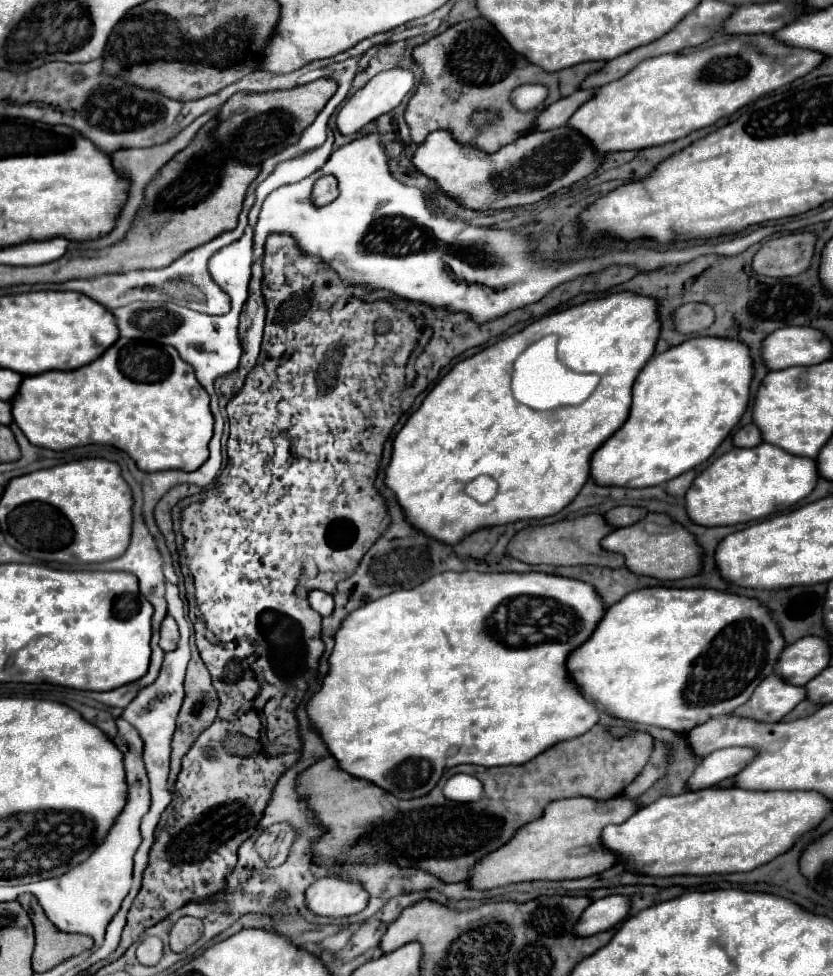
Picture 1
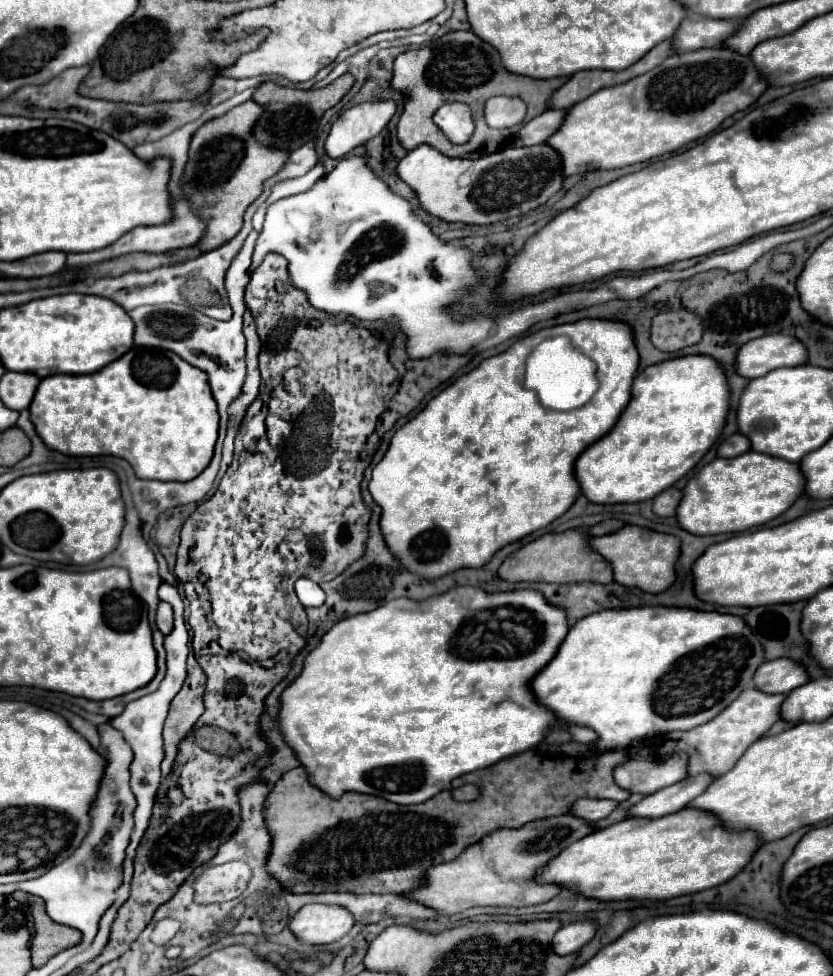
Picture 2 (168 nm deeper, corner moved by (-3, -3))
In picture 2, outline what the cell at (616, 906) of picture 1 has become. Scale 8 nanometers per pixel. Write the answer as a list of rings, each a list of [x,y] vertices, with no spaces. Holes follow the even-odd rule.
[[[576,921],[570,925],[564,925],[556,935],[554,935],[554,951],[558,955],[568,955],[568,953],[576,953],[578,949],[582,949],[588,941],[592,941],[592,937],[596,935],[598,925],[596,921]]]

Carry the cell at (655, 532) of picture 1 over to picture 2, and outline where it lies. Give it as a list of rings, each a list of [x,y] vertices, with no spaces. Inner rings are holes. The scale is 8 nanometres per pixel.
[[[628,525],[612,535],[594,537],[592,547],[612,563],[614,581],[624,583],[626,587],[638,587],[648,593],[662,593],[676,581],[674,565],[680,557],[680,539],[674,535]]]

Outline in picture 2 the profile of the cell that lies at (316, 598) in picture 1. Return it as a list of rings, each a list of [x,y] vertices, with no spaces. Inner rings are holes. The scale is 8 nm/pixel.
[[[306,577],[296,581],[296,593],[306,607],[322,607],[326,603],[326,593],[322,591],[322,587]]]

